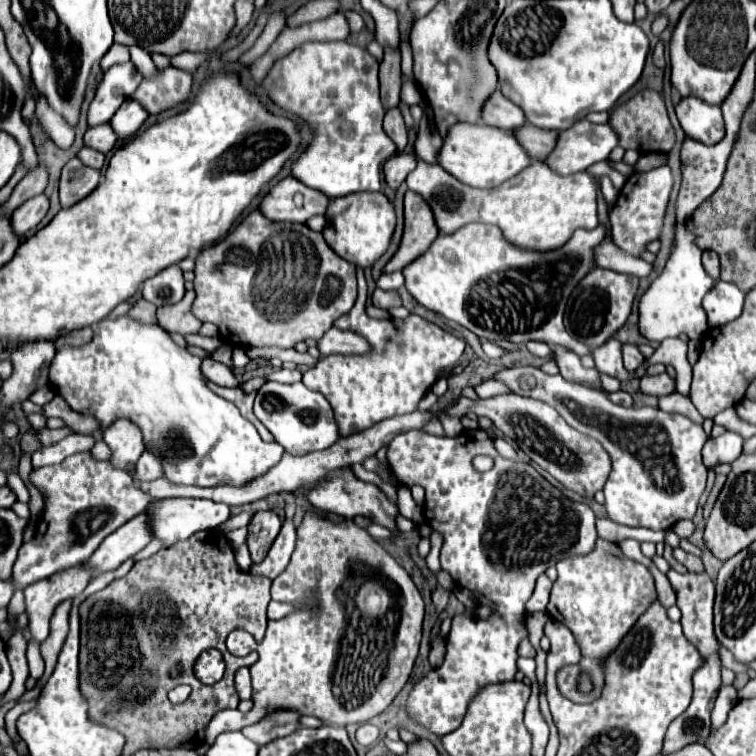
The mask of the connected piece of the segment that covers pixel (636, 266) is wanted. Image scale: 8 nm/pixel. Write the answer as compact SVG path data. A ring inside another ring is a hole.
M603 239L603 247L599 249L599 259L597 259L597 267L603 269L611 269L617 273L625 273L625 275L633 275L637 279L649 277L649 273L653 271L653 267L643 261L643 259L635 259L631 255L623 255L611 239Z

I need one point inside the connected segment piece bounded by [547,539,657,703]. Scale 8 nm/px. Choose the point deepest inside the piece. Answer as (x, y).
(598, 596)

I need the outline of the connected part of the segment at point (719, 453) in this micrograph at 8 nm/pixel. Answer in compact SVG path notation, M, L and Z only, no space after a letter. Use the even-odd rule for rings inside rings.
M725 431L719 437L711 437L703 447L703 463L707 467L713 467L715 463L731 463L735 461L743 451L745 439L735 431Z

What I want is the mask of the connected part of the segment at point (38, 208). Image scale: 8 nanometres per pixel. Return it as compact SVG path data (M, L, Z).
M37 195L35 199L29 199L17 211L11 215L11 229L17 237L23 237L29 229L37 227L37 223L45 217L49 209L49 199L45 195Z

